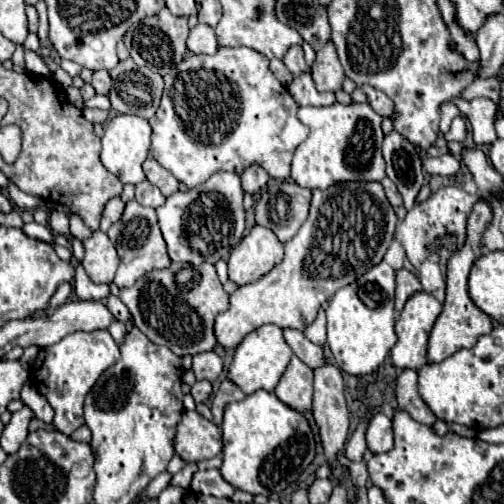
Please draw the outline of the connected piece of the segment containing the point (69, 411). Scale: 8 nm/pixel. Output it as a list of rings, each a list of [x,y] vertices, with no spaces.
[[[98,329],[92,333],[70,333],[56,345],[42,347],[38,357],[30,365],[30,385],[48,399],[54,409],[54,429],[64,435],[72,435],[80,425],[84,425],[84,397],[98,381],[98,377],[120,359],[118,345],[110,331]]]

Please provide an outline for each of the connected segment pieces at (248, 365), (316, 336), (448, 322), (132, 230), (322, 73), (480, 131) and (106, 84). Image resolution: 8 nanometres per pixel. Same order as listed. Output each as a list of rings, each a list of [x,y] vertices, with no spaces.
[[[262,325],[248,333],[244,341],[238,345],[228,377],[246,393],[252,395],[260,389],[272,393],[274,387],[278,385],[284,369],[288,367],[288,361],[292,357],[292,349],[288,349],[288,343],[284,341],[284,329],[278,325]]]
[[[320,309],[320,313],[318,313],[316,321],[306,327],[304,335],[306,335],[312,343],[316,343],[316,345],[320,345],[320,347],[326,343],[326,315],[324,315],[322,309]]]
[[[484,199],[478,201],[468,217],[468,237],[462,249],[458,249],[450,259],[448,259],[448,273],[446,273],[446,301],[444,301],[444,309],[438,315],[434,329],[430,333],[428,339],[428,363],[440,363],[444,359],[448,359],[452,353],[456,353],[462,347],[472,347],[480,335],[486,335],[492,331],[492,319],[480,311],[474,301],[468,295],[468,275],[470,269],[474,265],[474,261],[482,255],[482,237],[488,231],[488,227],[492,225],[492,217],[494,217],[494,205],[496,199]]]
[[[136,201],[126,203],[124,209],[124,219],[120,219],[118,223],[114,223],[108,229],[108,237],[114,243],[118,255],[120,255],[120,265],[114,277],[114,283],[118,287],[130,287],[134,285],[134,281],[142,275],[146,275],[152,269],[162,269],[170,265],[170,257],[166,253],[166,245],[164,245],[164,237],[160,233],[158,221],[156,221],[156,211],[152,207],[142,207]]]
[[[326,43],[318,53],[312,65],[312,79],[318,91],[338,91],[342,89],[344,69],[338,61],[336,49],[332,43]]]
[[[478,97],[472,101],[458,101],[458,109],[468,117],[472,123],[472,133],[474,133],[474,143],[494,143],[496,131],[494,131],[494,113],[496,113],[496,103],[488,97]]]
[[[106,69],[94,71],[92,87],[96,89],[96,93],[104,93],[104,95],[108,95],[108,91],[110,91],[110,85],[112,85],[112,79],[110,79],[110,73],[108,73]]]

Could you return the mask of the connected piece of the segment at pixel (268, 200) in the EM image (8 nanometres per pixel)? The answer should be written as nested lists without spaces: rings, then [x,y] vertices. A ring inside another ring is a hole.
[[[278,183],[266,189],[266,195],[256,203],[256,223],[268,227],[276,237],[290,241],[308,217],[312,191],[296,183]]]

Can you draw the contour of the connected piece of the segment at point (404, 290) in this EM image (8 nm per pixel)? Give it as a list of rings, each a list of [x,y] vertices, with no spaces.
[[[400,269],[396,273],[396,313],[402,311],[406,299],[410,295],[414,295],[416,291],[422,291],[418,277],[414,273],[410,273],[408,269]]]

